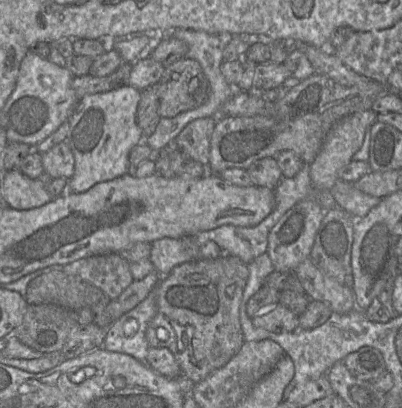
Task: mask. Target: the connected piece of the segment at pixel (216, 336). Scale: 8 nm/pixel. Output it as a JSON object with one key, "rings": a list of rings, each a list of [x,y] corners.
{"rings":[[[221,255],[209,260],[196,259],[176,266],[156,286],[157,313],[145,333],[149,346],[168,348],[179,364],[181,373],[194,383],[223,367],[239,352],[244,343],[239,308],[248,276],[248,264],[232,255]]]}

